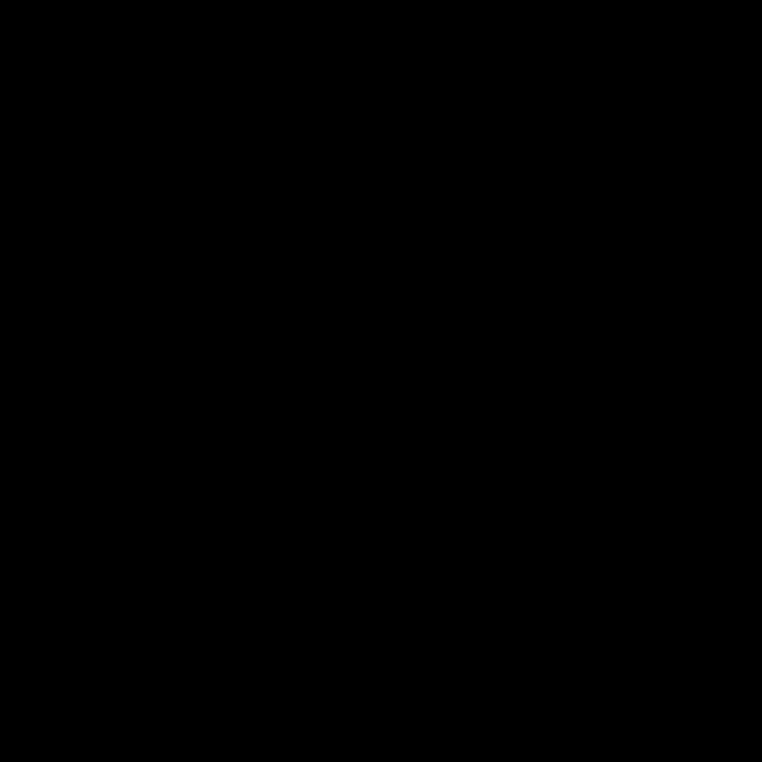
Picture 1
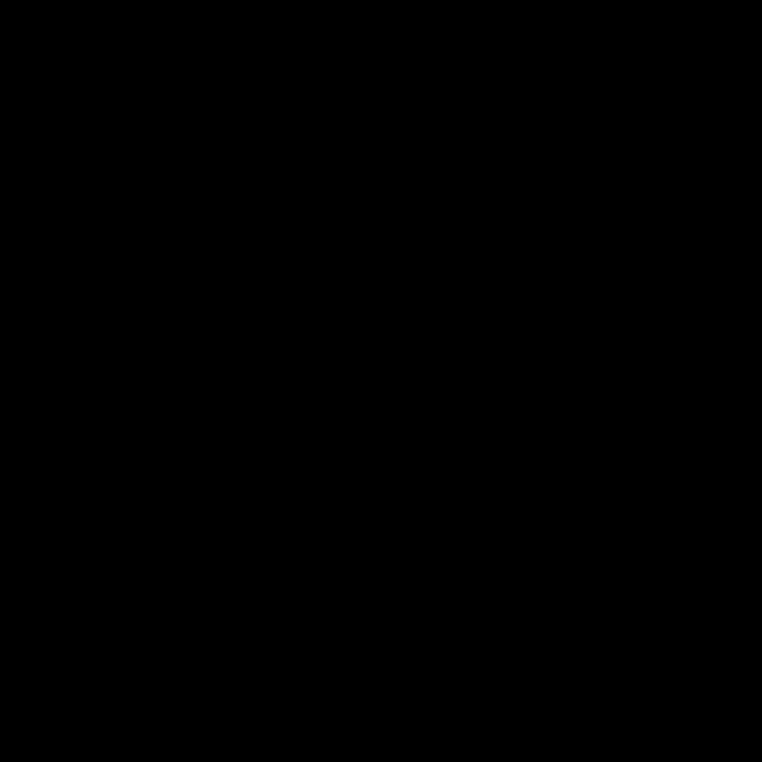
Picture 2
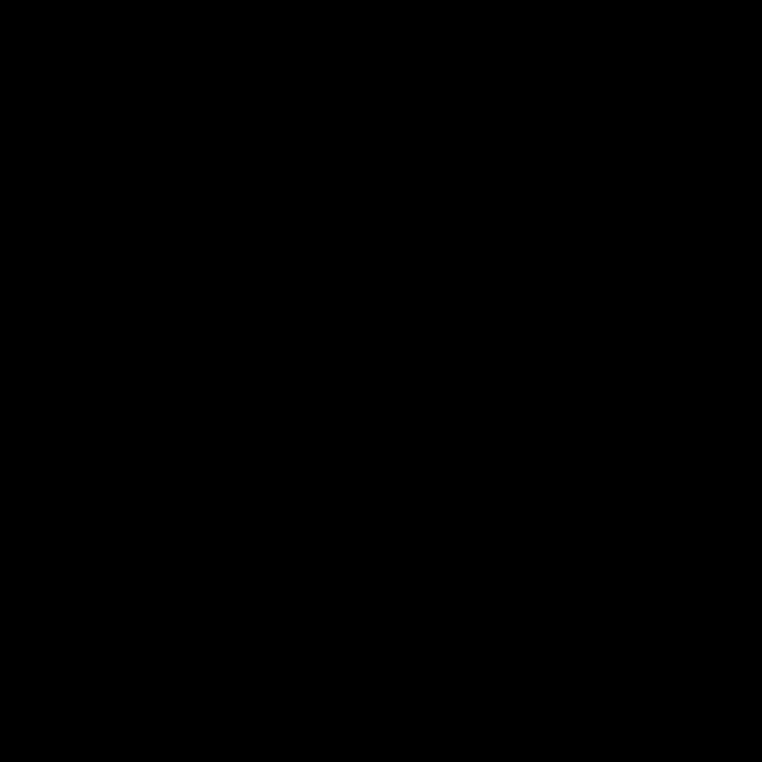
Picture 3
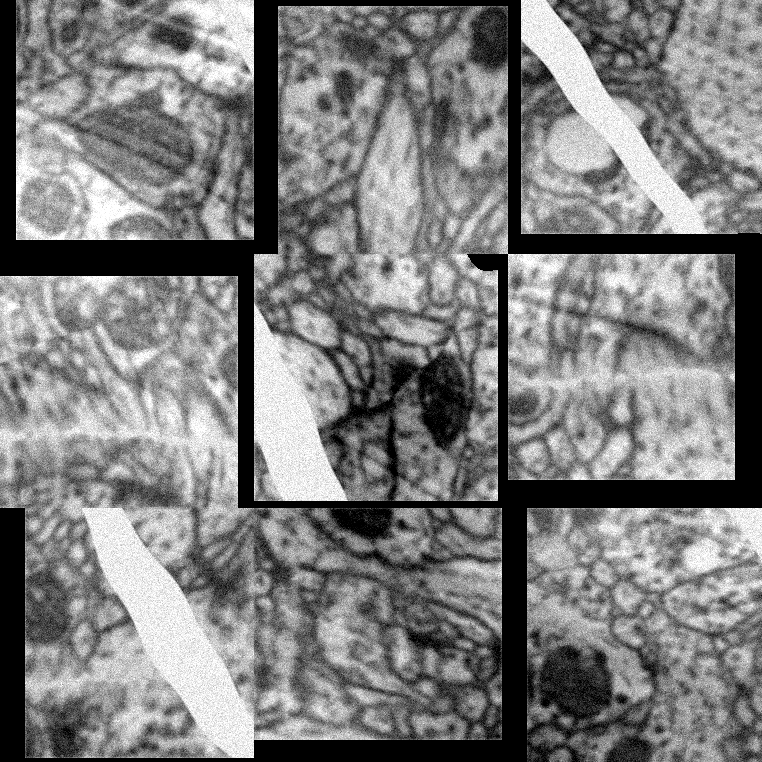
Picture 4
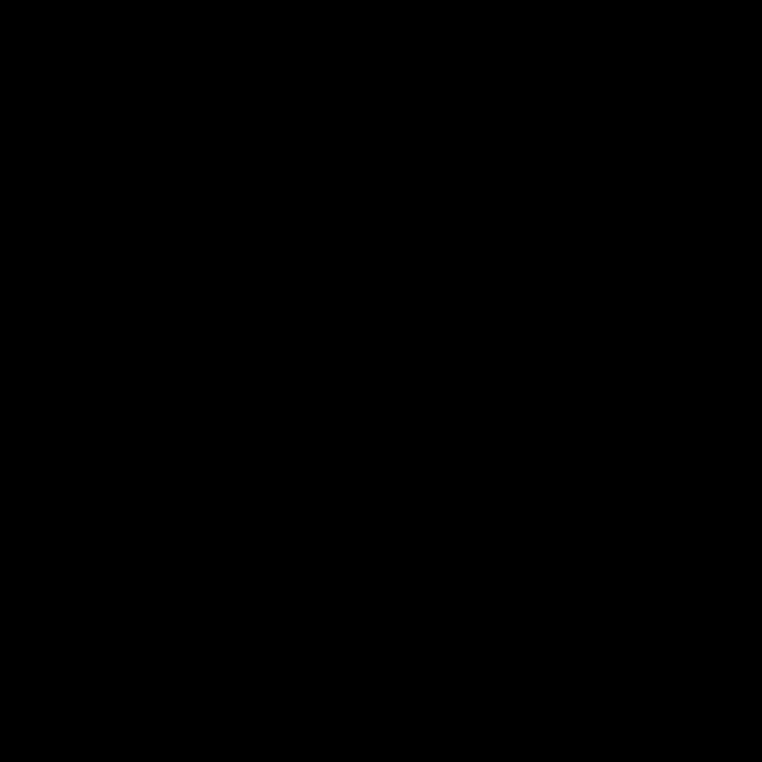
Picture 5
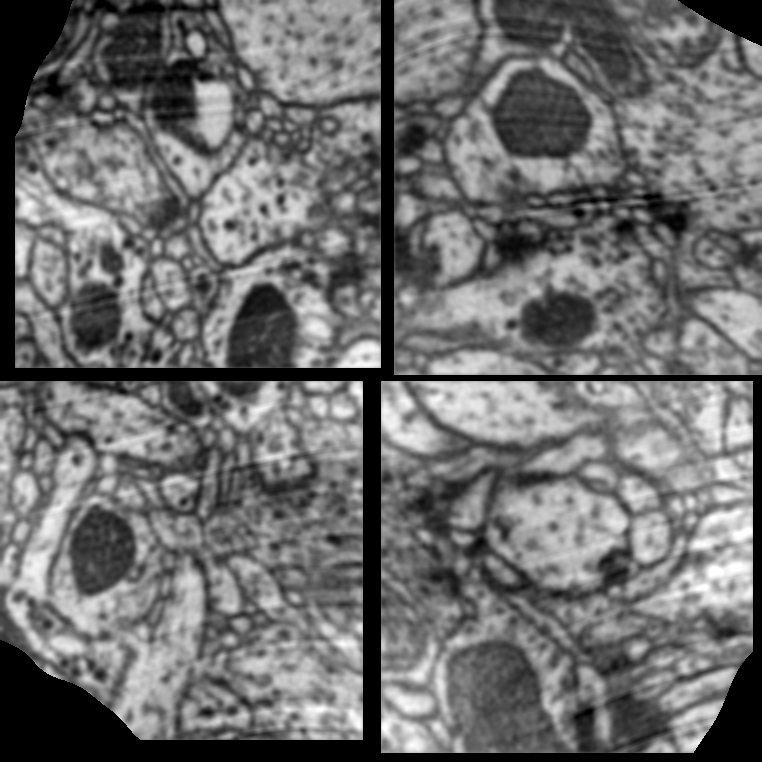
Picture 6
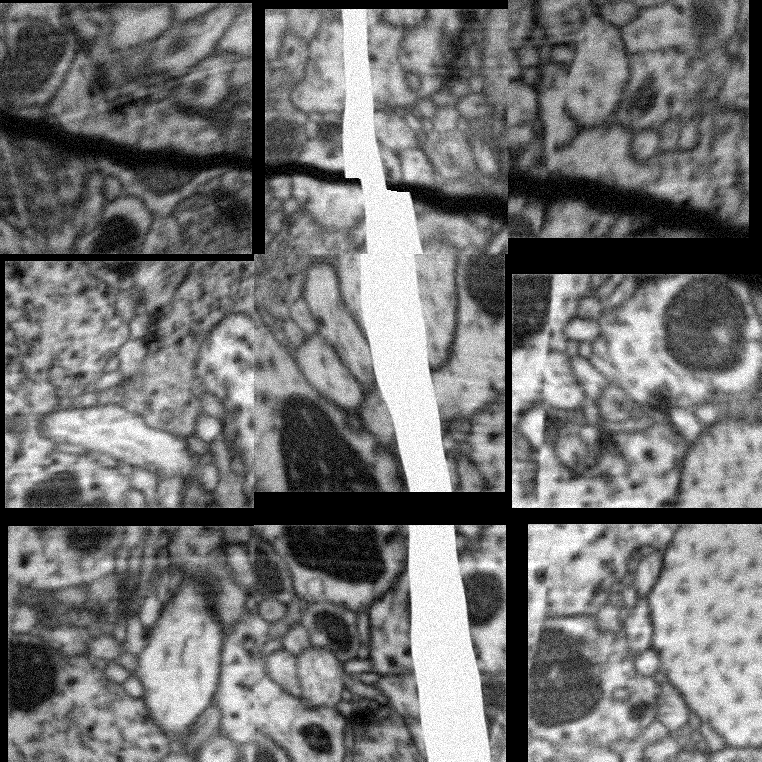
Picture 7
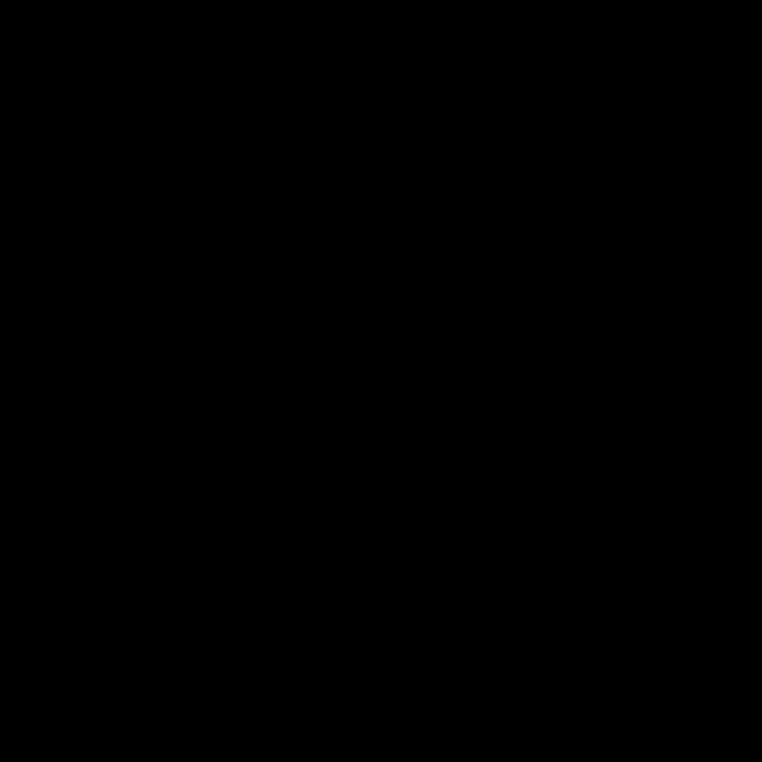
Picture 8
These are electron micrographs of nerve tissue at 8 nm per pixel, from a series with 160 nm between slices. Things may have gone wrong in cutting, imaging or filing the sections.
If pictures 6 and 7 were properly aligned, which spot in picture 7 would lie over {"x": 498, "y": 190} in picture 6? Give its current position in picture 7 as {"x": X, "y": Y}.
{"x": 613, "y": 350}

